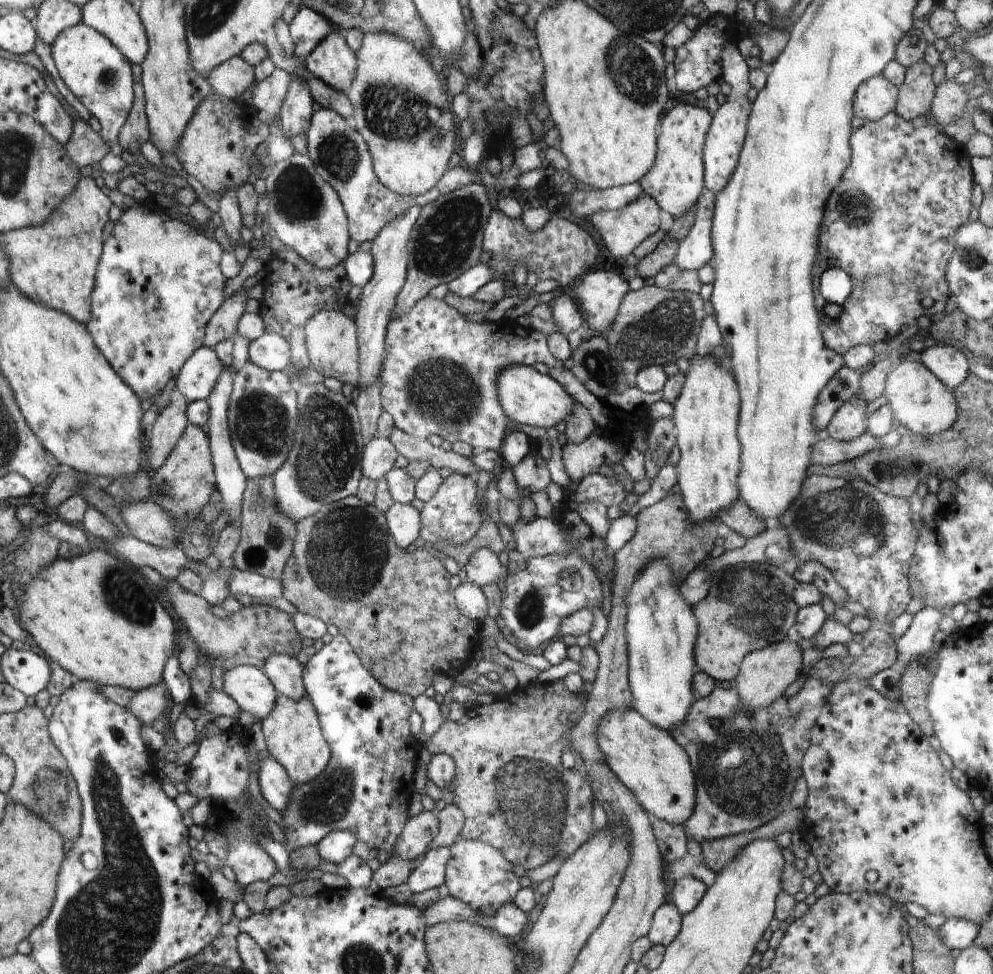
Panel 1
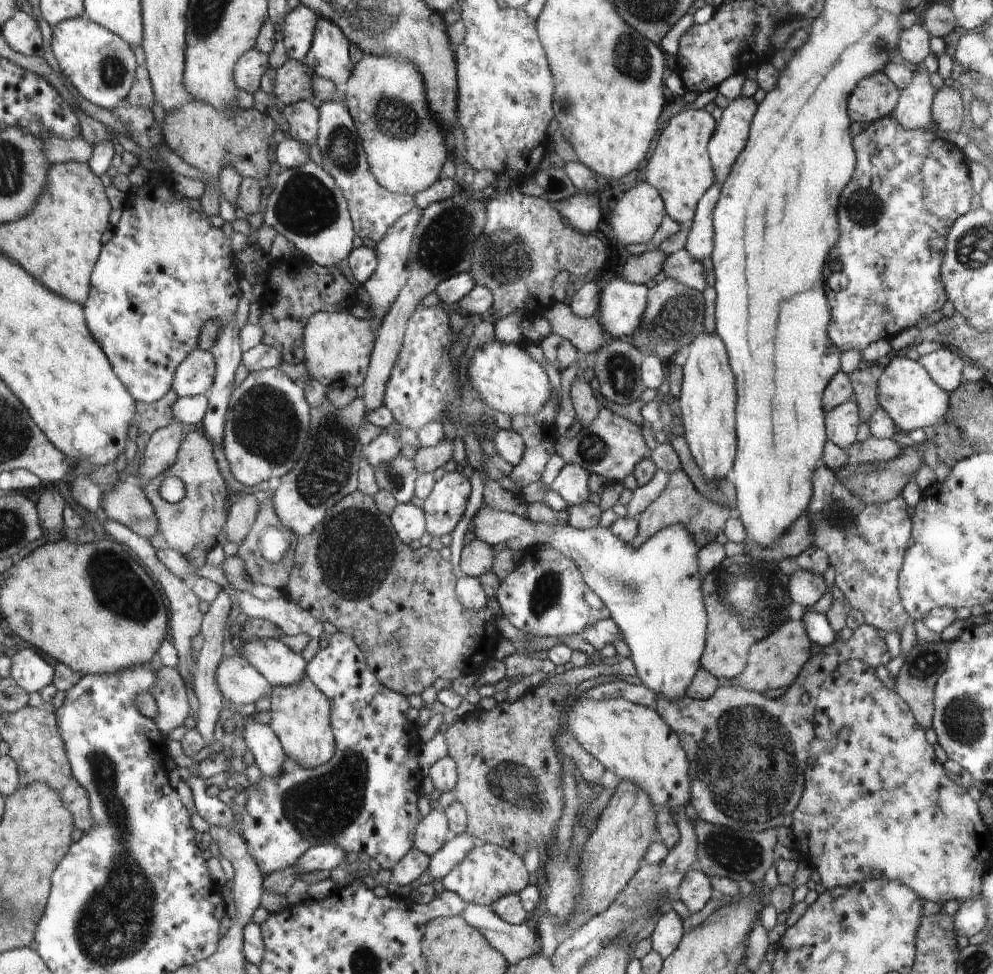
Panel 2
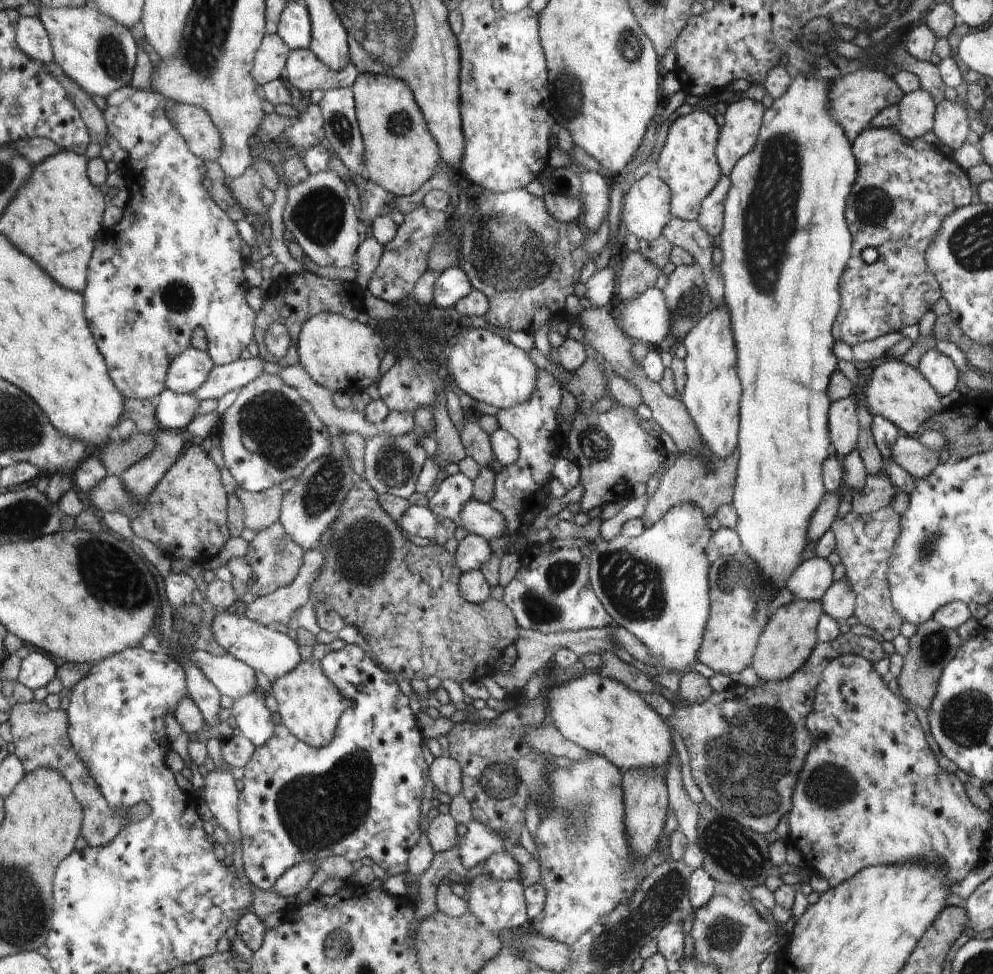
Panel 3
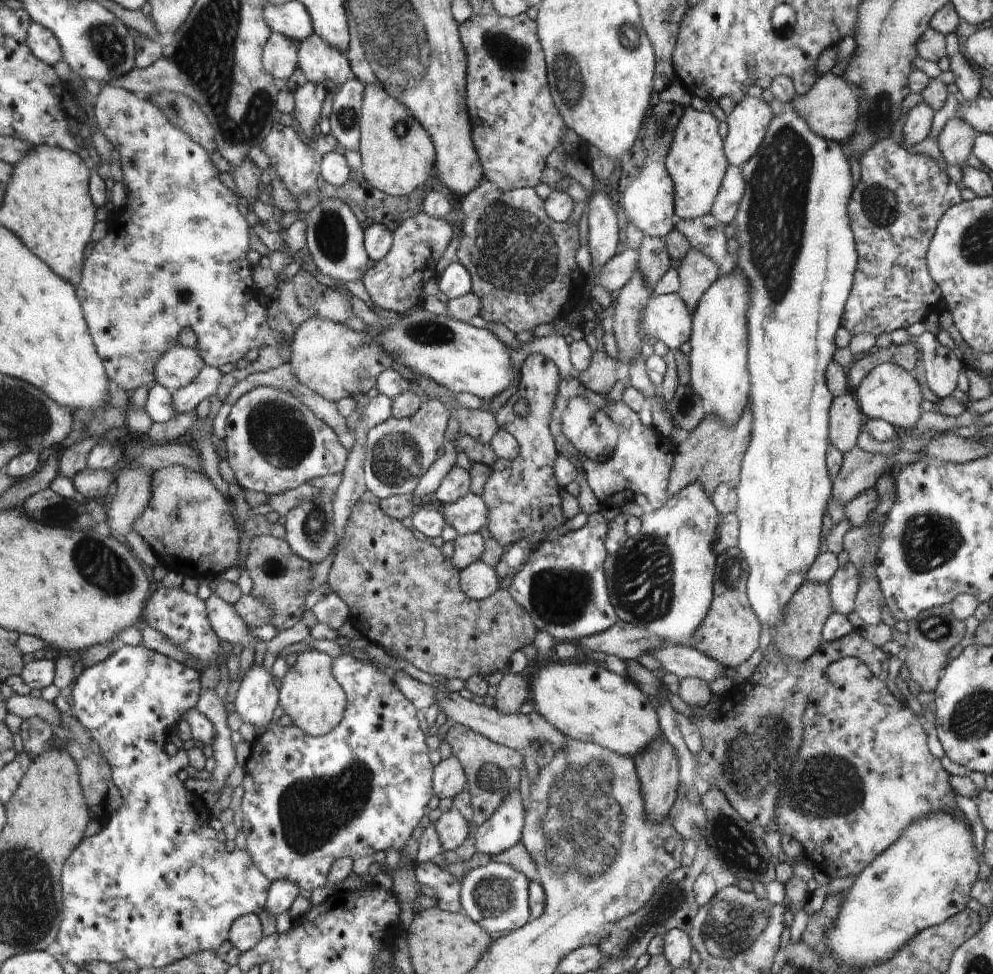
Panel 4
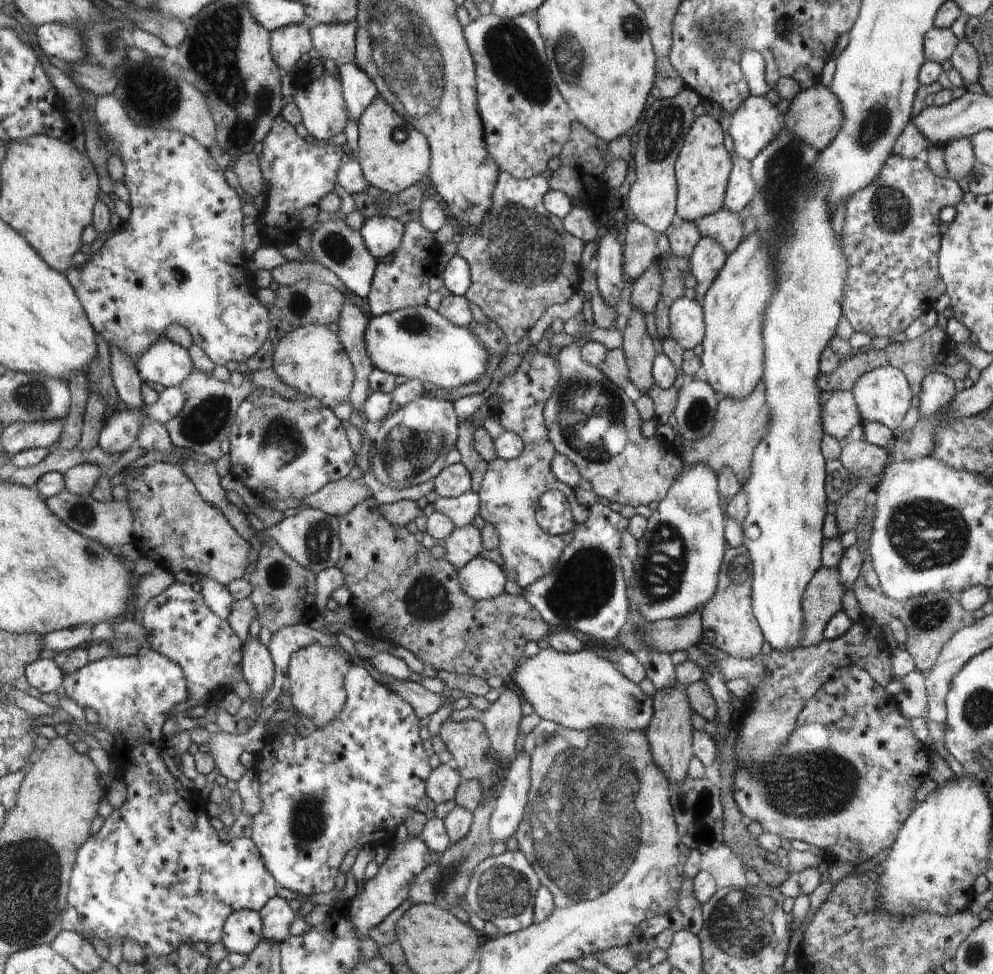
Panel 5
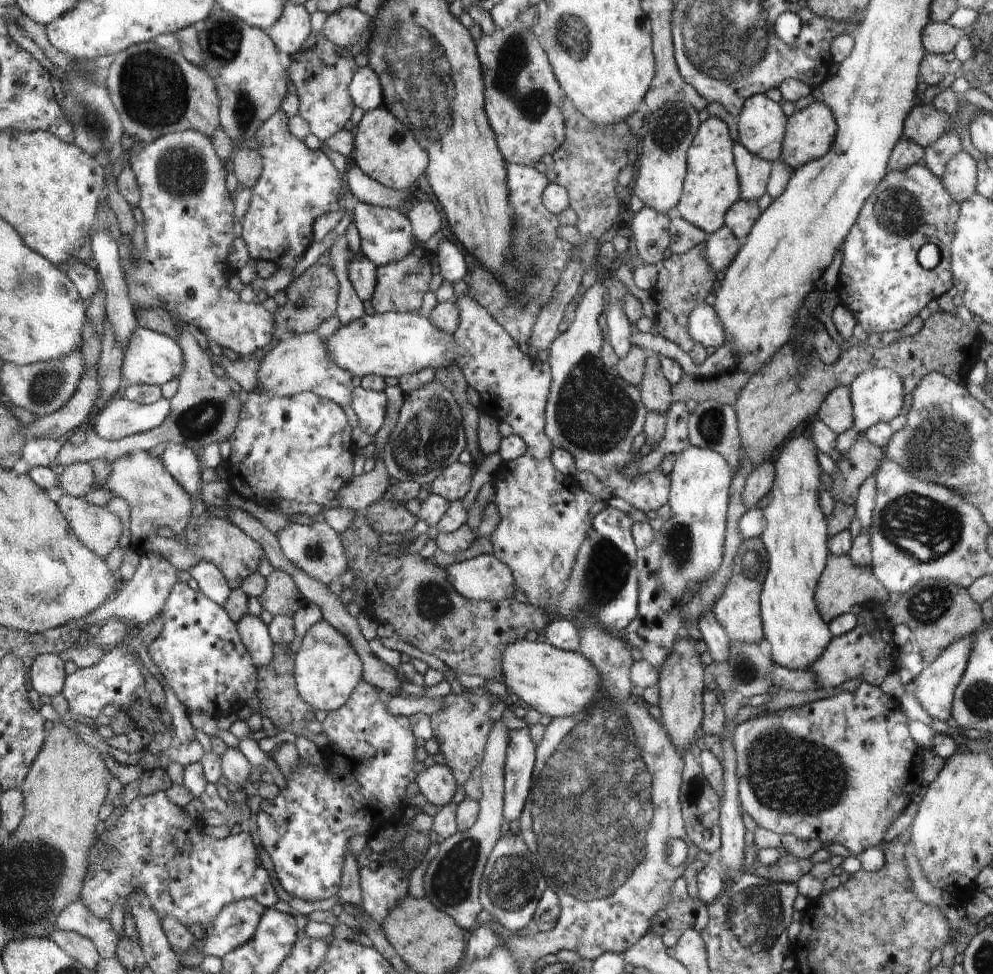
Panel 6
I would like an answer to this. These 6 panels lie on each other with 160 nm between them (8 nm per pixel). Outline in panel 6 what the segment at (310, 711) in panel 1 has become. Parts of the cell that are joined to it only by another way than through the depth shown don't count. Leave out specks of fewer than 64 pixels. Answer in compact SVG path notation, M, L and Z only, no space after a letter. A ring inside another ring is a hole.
M323 619L312 626L306 633L303 638L303 645L294 654L294 658L294 663L296 663L297 691L316 710L325 710L329 713L333 710L340 709L342 705L346 704L346 701L352 696L353 690L360 685L360 680L362 680L363 662L360 662L360 655L357 653L357 650L341 631L335 629L329 622Z

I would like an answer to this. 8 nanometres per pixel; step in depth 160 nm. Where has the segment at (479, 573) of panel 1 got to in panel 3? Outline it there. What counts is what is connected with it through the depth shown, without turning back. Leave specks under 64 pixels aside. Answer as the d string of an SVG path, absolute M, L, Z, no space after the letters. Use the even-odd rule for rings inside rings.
M467 535L459 541L456 552L463 574L479 569L491 557L492 549L483 536Z

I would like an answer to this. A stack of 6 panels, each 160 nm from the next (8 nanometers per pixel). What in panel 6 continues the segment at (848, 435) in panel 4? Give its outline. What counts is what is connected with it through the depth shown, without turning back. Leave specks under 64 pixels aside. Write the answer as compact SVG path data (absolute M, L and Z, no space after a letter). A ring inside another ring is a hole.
M846 385L837 386L824 400L820 412L816 414L826 426L837 435L855 424L853 418L853 402L850 402L850 391Z

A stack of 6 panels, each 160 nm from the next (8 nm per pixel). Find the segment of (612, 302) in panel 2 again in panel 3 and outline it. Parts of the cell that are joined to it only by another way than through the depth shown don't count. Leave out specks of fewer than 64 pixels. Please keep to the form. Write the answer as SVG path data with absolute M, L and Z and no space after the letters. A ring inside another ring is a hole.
M656 287L646 289L645 293L638 295L632 301L622 302L622 311L619 324L632 341L640 341L655 349L662 340L673 338L671 331L671 314L666 295Z

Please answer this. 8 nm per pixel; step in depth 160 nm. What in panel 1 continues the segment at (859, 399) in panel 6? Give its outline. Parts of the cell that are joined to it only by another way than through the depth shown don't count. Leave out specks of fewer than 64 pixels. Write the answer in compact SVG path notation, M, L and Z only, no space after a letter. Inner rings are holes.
M907 357L896 358L886 377L885 395L896 425L906 432L927 437L948 430L956 422L959 408L953 389L938 380L933 371L921 362Z

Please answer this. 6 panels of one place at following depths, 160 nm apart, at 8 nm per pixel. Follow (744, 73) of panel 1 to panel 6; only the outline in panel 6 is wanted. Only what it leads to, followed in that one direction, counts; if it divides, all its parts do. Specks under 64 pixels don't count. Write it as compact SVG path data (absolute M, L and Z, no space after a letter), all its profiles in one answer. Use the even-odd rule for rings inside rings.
M760 93L748 98L737 124L739 141L752 154L771 163L782 158L782 138L785 138L784 128L788 126L784 111L776 100L772 102Z

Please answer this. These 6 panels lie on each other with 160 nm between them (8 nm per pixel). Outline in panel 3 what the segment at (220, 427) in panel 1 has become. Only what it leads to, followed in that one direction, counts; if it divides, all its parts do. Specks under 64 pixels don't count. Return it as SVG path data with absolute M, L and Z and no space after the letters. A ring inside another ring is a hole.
M125 86L106 97L106 106L102 110L103 117L110 136L114 140L114 148L122 148L128 154L126 168L136 170L134 180L128 184L129 199L123 207L123 215L118 224L115 224L98 243L98 254L94 254L94 262L89 262L89 282L84 294L85 317L92 331L94 342L100 354L106 361L108 372L116 390L124 398L138 400L154 400L167 388L166 380L169 366L192 345L193 334L197 329L204 329L207 334L207 353L213 358L215 366L236 362L248 356L250 342L256 337L258 310L250 306L250 287L254 282L246 278L246 266L250 264L250 257L242 254L246 250L246 242L238 232L236 223L214 201L214 194L206 190L206 161L189 149L188 143L168 118L165 110L166 98L152 89L137 89L133 86Z

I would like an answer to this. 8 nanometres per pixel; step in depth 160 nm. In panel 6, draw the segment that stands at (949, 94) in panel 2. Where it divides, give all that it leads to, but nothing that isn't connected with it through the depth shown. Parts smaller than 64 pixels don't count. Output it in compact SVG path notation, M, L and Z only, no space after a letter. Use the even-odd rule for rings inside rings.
M963 148L958 154L955 154L945 166L945 173L941 176L946 190L949 191L950 196L956 198L960 203L969 199L977 192L977 162L966 153Z

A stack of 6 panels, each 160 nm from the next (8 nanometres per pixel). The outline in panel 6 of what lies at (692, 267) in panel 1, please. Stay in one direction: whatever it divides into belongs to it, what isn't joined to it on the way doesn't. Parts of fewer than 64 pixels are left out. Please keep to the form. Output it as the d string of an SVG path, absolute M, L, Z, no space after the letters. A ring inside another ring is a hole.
M740 141L734 142L734 158L741 183L741 199L758 201L767 193L771 162L752 154Z

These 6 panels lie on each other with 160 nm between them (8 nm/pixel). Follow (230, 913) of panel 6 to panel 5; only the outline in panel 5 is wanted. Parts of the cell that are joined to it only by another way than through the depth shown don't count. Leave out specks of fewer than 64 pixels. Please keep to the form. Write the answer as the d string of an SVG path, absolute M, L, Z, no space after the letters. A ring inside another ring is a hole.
M240 909L224 924L222 944L228 953L249 955L264 938L264 919L259 911Z

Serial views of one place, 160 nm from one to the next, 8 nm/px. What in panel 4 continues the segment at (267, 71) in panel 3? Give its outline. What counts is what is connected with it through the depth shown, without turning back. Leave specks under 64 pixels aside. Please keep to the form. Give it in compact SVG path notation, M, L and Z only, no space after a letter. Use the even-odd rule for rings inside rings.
M273 32L262 53L262 62L276 80L284 82L292 76L294 64L298 56L298 41L296 41L296 54L294 54L294 40L286 35Z

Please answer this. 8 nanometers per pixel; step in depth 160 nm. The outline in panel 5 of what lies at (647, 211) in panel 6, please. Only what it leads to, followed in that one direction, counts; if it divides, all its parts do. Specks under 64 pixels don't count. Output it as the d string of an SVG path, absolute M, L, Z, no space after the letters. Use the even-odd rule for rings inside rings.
M634 219L627 224L626 231L626 246L623 248L623 271L625 272L625 279L629 282L636 280L651 264L661 255L656 246L658 235L643 222Z

